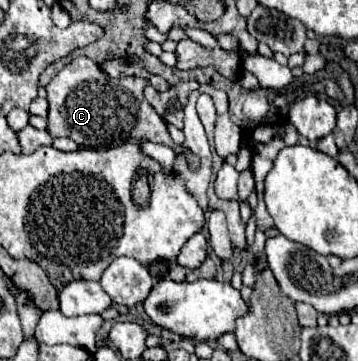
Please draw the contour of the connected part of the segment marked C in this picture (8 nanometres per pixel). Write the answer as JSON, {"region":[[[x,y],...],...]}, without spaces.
{"region":[[[79,56],[61,68],[47,84],[47,132],[53,138],[67,136],[85,148],[111,148],[111,144],[121,144],[125,140],[153,140],[183,154],[183,146],[171,140],[163,118],[143,98],[145,86],[147,80],[143,78],[113,80],[97,66],[97,62]]]}

